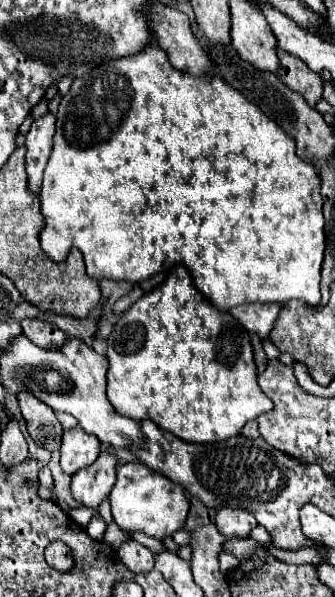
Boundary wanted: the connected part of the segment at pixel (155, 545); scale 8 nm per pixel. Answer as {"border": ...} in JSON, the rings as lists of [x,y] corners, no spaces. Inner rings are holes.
{"border":[[[128,532],[128,536],[130,536],[132,540],[136,540],[136,542],[144,544],[146,548],[150,548],[154,554],[158,554],[158,552],[162,552],[162,550],[164,550],[162,540],[158,540],[158,538],[150,538],[150,536],[142,534],[142,532]]]}

